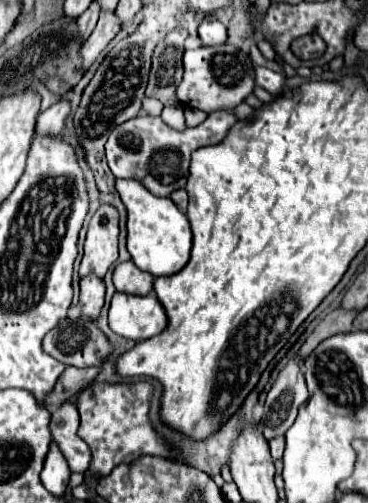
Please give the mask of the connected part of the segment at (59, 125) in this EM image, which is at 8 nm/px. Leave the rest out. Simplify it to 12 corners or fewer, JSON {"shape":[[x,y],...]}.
{"shape":[[66,100],[38,116],[38,136],[60,136],[70,112]]}

